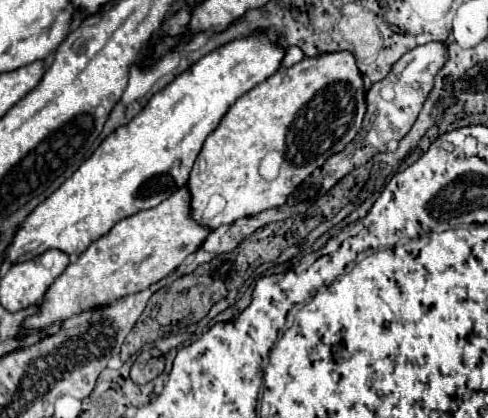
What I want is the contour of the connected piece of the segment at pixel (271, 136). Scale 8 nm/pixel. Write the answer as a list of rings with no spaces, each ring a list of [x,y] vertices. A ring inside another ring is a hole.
[[[338,51],[332,55],[318,55],[318,57],[304,57],[300,63],[292,67],[278,69],[272,77],[268,77],[264,83],[256,85],[248,93],[244,93],[222,117],[220,125],[208,135],[208,139],[202,145],[202,151],[196,157],[196,163],[192,167],[190,179],[188,179],[188,193],[190,193],[190,217],[208,227],[218,229],[220,225],[230,225],[236,219],[258,215],[260,211],[280,207],[284,205],[286,197],[318,167],[324,165],[328,157],[342,151],[360,131],[362,117],[366,113],[364,107],[364,85],[362,75],[356,67],[356,59],[350,51]],[[276,151],[284,157],[280,165],[278,175],[272,181],[266,181],[260,175],[260,163],[266,153]],[[212,195],[224,197],[226,205],[220,213],[206,219],[204,209],[210,203]]]

